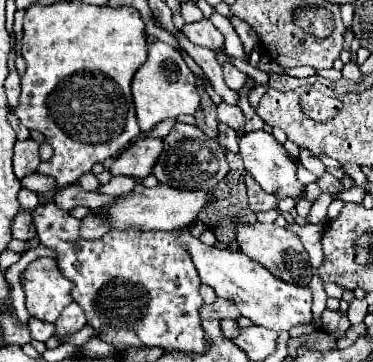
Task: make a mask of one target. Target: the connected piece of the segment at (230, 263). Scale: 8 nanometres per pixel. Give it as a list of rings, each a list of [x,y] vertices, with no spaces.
[[[182,228],[182,244],[190,248],[202,284],[212,286],[218,298],[236,304],[240,314],[252,320],[256,326],[282,332],[298,324],[308,324],[312,320],[310,288],[300,288],[282,282],[280,278],[272,276],[264,266],[250,260],[244,252],[230,252],[230,250],[218,250],[214,246],[206,246],[198,238],[194,238],[188,228]]]

